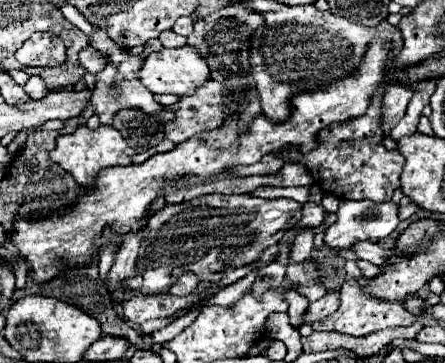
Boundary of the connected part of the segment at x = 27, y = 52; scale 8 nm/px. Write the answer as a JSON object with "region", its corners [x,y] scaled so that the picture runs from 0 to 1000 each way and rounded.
{"region":[[[76,88],[36,143],[49,182],[130,182],[148,165],[148,129],[115,88]]]}

